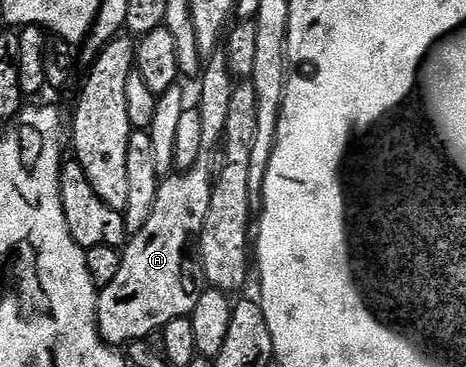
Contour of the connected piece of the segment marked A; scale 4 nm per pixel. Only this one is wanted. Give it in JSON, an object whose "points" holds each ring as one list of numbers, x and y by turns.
{"points":[[203,160,191,170,172,173,160,181,149,220,122,247,120,268,113,282,98,291,95,318,108,347,123,348,129,342,150,339,154,330,162,331,169,320,188,317,195,309,197,294,187,287,183,253,187,241,199,235,205,224,212,185,213,170]]}

